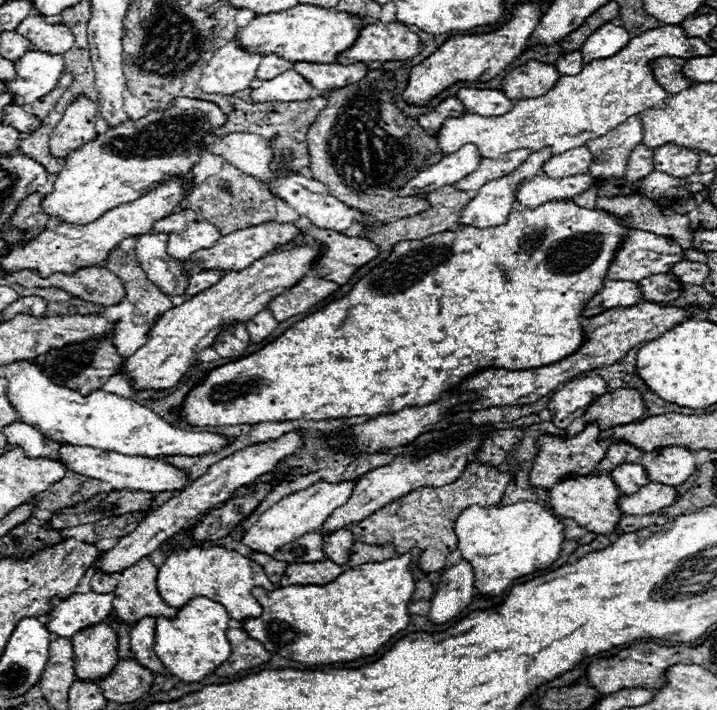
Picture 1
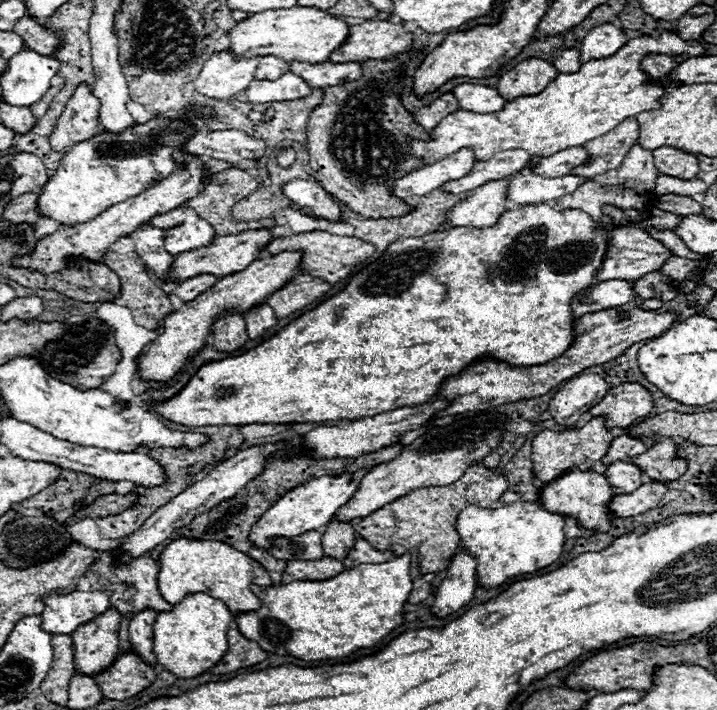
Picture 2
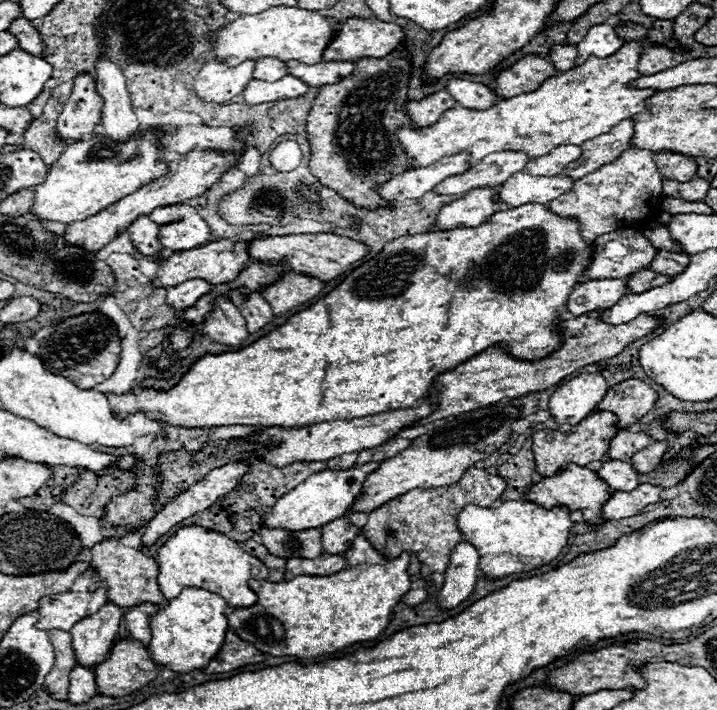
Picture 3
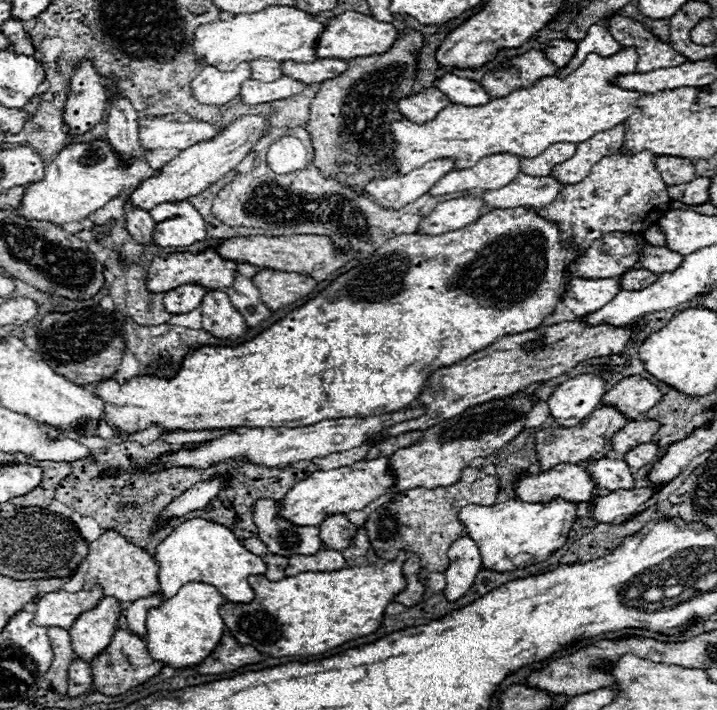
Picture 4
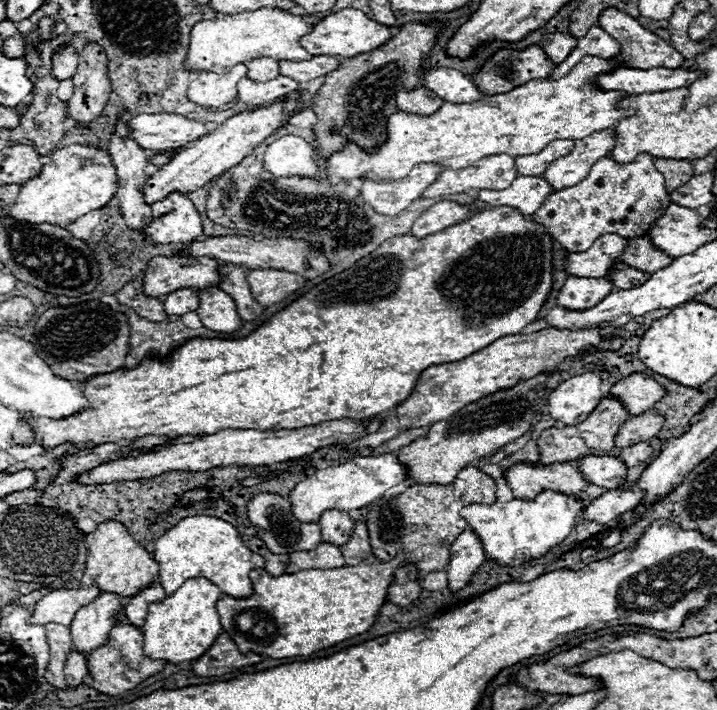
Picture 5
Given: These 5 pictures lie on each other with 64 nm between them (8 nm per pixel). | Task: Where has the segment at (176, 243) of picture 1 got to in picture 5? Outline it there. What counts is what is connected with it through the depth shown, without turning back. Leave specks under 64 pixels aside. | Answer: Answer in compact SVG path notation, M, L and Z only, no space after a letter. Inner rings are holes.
M174 194L174 212L154 218L146 234L156 244L190 244L202 236L202 220L188 196Z

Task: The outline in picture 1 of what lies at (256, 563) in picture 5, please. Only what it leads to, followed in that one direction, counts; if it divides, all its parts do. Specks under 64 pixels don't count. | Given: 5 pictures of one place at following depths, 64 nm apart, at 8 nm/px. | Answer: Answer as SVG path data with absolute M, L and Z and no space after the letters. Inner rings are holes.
M192 546L188 550L174 550L172 556L166 558L164 566L158 570L158 592L168 606L180 610L192 598L206 596L222 604L228 610L228 616L238 622L258 618L262 614L262 606L250 594L250 590L256 586L264 590L274 590L274 584L268 580L268 576L256 562L222 546Z

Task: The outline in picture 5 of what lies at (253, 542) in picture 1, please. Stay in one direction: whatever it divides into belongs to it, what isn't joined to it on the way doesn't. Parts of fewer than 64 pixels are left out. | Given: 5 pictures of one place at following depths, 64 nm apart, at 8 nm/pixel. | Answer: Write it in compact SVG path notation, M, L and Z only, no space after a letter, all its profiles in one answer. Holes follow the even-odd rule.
M382 454L382 456L366 456L366 458L354 458L348 464L332 466L324 470L316 470L312 476L302 480L294 486L294 490L288 494L292 504L292 516L300 522L318 522L322 512L326 510L358 510L380 498L388 488L404 482L404 466L398 464L398 458L394 454Z

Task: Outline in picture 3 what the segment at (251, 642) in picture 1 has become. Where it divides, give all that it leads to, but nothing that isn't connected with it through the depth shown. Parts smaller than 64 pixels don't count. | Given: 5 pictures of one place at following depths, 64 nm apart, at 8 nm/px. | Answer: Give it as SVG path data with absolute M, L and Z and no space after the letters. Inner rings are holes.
M226 632L226 642L220 654L202 670L206 674L218 674L218 672L230 672L246 664L258 664L266 658L264 652L260 652L254 644L238 638L236 632Z

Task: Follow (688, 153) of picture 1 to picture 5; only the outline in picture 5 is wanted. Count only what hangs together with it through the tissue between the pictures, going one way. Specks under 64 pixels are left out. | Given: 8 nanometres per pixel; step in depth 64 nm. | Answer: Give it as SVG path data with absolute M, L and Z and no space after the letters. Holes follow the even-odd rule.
M656 158L656 170L662 172L666 180L668 192L676 190L690 178L694 178L694 166L690 160L668 160L668 158Z

